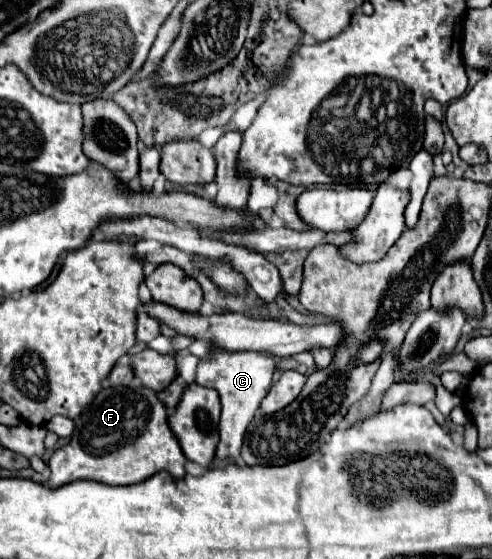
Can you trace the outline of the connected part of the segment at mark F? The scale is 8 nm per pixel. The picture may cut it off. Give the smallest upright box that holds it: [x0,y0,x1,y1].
[49,382,185,488]

